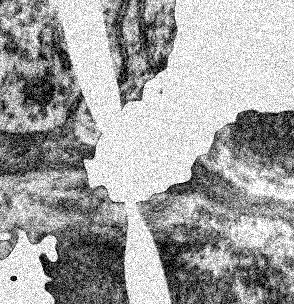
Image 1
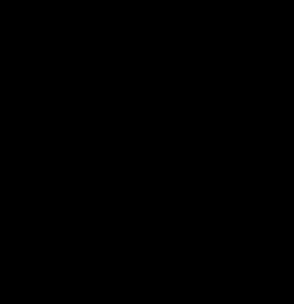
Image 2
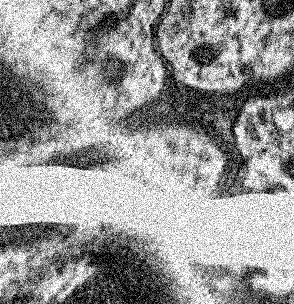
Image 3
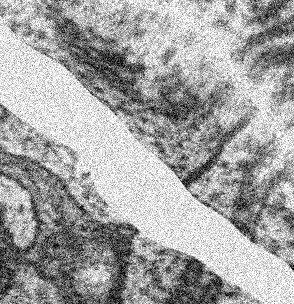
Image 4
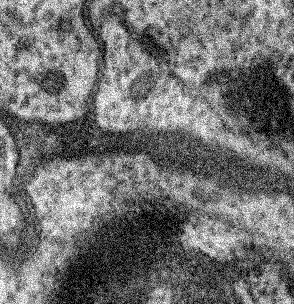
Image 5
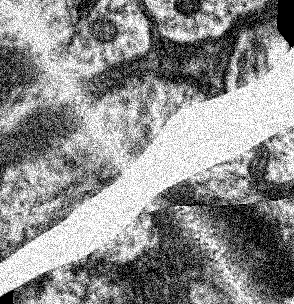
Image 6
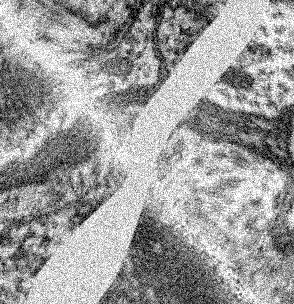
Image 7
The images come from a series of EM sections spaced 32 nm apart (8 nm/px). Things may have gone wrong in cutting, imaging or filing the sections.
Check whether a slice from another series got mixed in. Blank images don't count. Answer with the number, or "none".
4

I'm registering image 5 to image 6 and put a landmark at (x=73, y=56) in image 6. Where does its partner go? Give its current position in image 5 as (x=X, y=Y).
(x=177, y=95)

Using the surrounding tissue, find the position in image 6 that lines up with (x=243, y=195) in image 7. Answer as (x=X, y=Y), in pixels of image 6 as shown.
(x=223, y=169)

